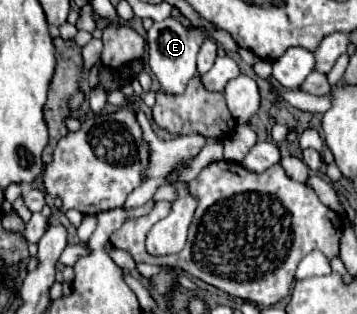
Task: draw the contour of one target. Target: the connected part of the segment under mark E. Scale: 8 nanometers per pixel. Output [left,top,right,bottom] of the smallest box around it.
[146,17,210,95]

